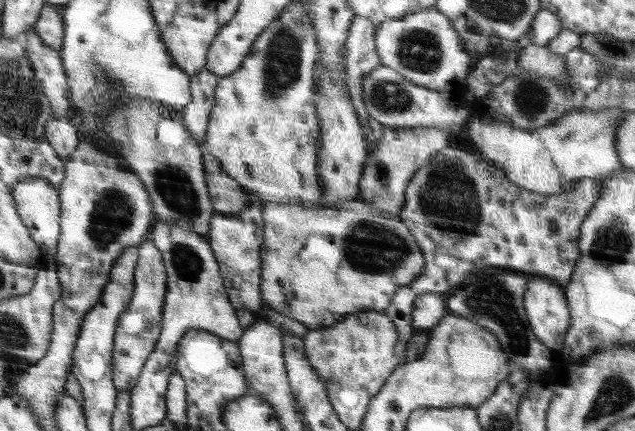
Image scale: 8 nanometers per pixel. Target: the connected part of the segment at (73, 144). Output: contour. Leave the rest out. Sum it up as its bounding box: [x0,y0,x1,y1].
[45,116,79,163]

